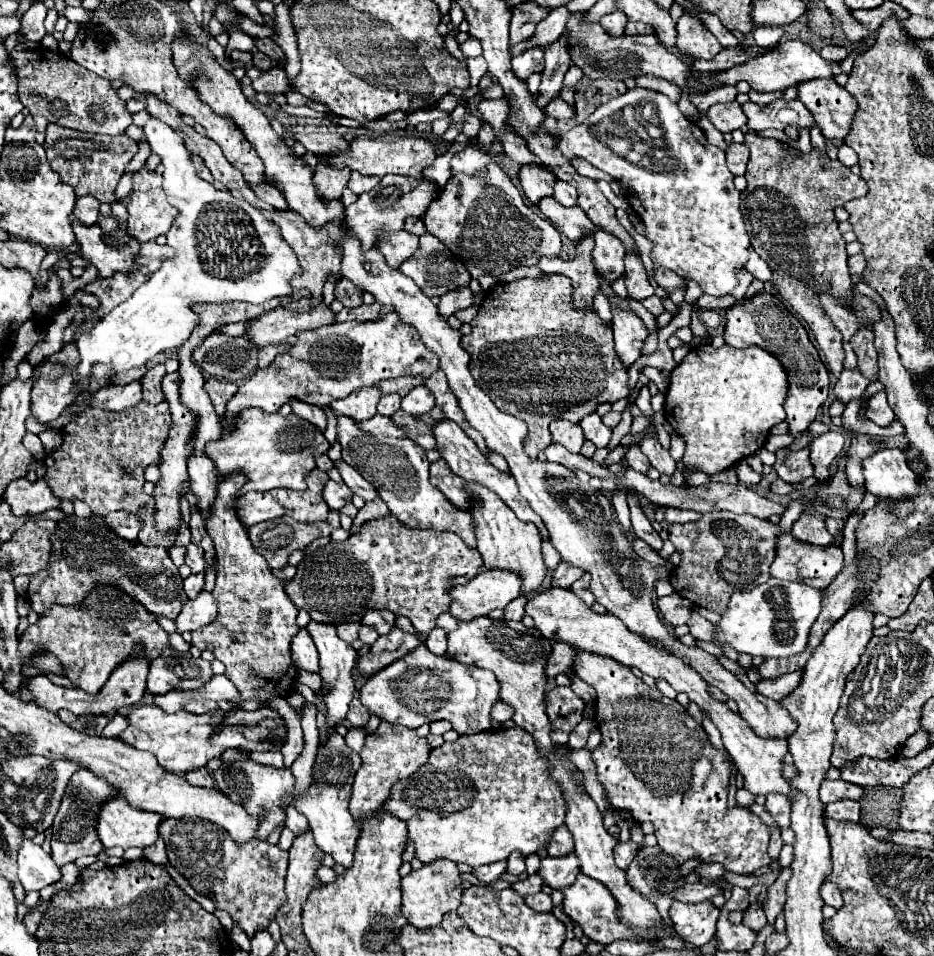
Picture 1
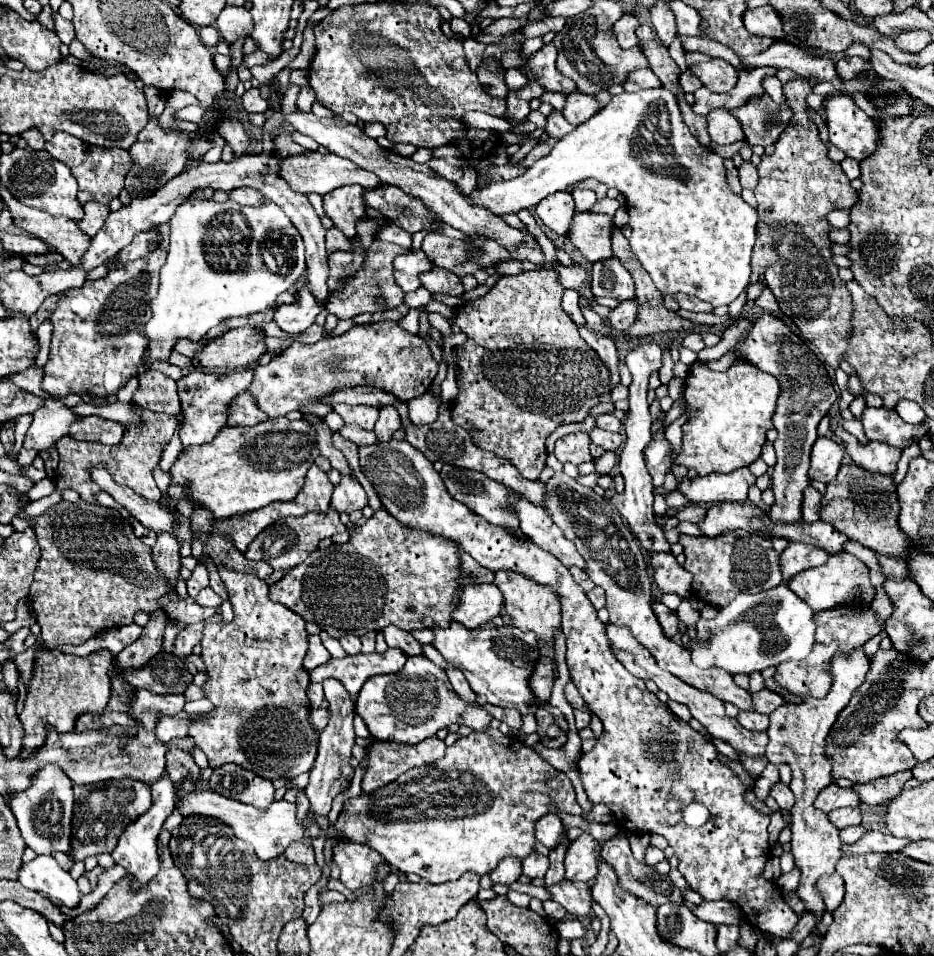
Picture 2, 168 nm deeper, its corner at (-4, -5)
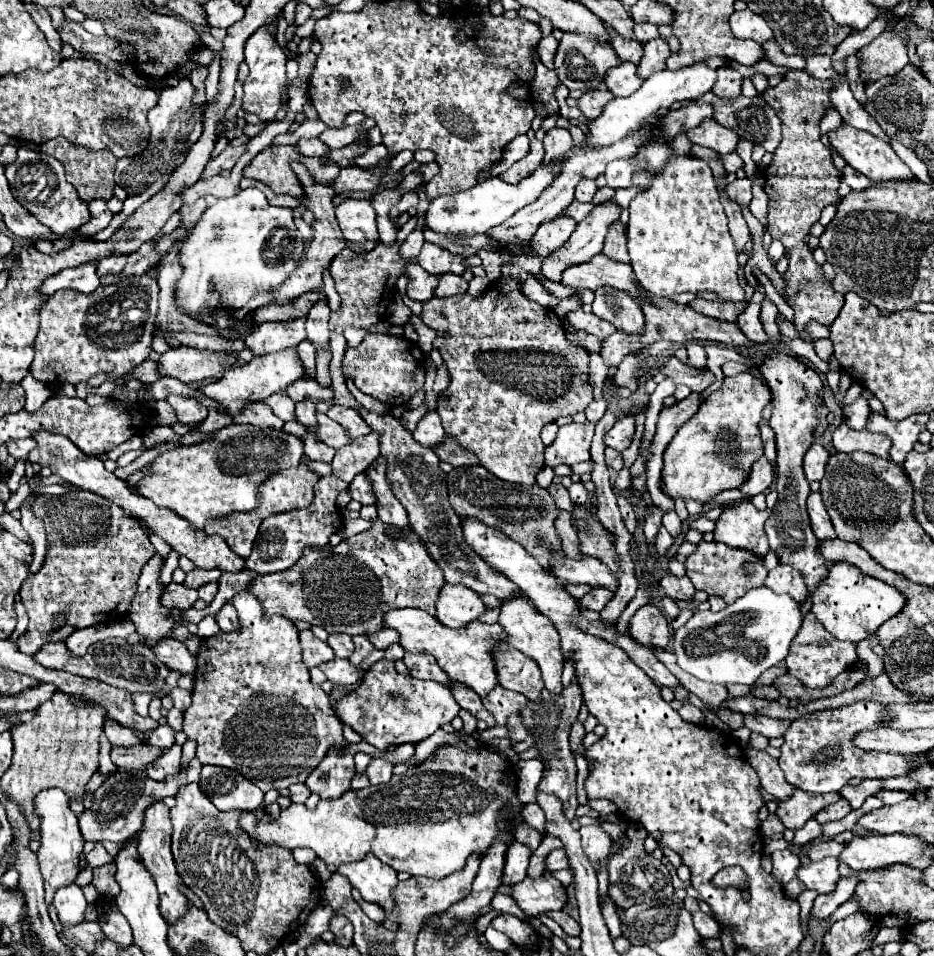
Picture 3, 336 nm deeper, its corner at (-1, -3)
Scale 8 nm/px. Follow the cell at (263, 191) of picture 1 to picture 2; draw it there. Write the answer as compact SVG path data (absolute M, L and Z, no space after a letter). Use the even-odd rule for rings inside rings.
M235 189L235 191L231 191L231 195L229 195L233 201L237 201L237 203L241 203L241 205L251 205L251 207L259 207L259 203L263 203L263 193L261 191L255 191L255 189Z

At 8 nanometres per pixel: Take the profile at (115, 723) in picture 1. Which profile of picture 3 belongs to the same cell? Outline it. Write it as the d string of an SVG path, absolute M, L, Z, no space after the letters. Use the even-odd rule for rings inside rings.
M46 789L40 791L36 797L36 811L40 815L40 833L42 833L42 845L38 851L38 863L40 873L44 877L44 891L46 891L46 905L52 905L52 897L56 889L64 885L72 885L78 875L78 857L84 847L84 837L78 829L78 817L70 811L68 797L60 789Z

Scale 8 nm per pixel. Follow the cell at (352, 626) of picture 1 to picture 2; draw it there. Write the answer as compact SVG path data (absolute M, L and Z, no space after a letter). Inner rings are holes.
M343 635L343 637L339 637L339 643L341 643L341 647L343 647L349 655L359 653L359 649L361 649L361 641L359 641L359 637L355 637L355 635Z

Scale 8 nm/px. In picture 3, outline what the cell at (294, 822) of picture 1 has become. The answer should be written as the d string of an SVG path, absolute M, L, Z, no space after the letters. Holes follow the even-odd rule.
M296 783L290 787L290 793L292 793L292 803L306 803L306 799L310 797L310 789L304 785L304 783Z

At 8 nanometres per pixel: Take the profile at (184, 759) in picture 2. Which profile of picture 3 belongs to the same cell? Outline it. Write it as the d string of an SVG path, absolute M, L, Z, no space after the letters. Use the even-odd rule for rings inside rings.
M134 745L134 747L112 747L110 757L112 763L118 769L144 769L148 763L152 763L154 759L158 759L162 755L162 749L152 747L152 745Z

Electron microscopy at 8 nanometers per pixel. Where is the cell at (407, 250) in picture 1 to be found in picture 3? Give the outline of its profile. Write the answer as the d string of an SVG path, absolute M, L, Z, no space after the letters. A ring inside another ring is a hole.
M410 263L406 267L406 273L410 275L406 295L414 301L420 301L420 303L430 301L434 297L434 289L438 285L438 279L434 275L430 275L428 271L424 271L418 263Z

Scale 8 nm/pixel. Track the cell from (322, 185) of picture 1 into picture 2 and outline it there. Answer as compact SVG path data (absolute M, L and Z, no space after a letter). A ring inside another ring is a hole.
M347 185L339 187L323 197L323 207L327 217L337 229L341 229L349 239L355 235L355 221L365 217L363 187Z

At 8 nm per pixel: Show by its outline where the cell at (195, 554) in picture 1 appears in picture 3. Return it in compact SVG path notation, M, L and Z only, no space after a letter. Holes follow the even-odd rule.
M170 583L164 591L164 605L168 605L168 609L178 609L178 611L188 611L194 601L198 599L198 591L188 589L186 585L178 585L178 583Z

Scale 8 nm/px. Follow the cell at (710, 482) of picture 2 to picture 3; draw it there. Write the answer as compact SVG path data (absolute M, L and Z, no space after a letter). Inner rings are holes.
M760 457L754 467L752 467L752 473L750 473L750 479L748 483L744 483L740 487L740 491L748 493L748 495L758 495L758 493L764 493L772 481L776 477L776 471L774 471L774 463L768 461L766 457Z

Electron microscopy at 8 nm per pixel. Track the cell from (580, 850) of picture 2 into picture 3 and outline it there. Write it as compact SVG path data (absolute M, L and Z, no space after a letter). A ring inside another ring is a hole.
M600 825L580 827L580 835L582 835L582 849L590 861L602 861L604 857L608 857L612 839Z

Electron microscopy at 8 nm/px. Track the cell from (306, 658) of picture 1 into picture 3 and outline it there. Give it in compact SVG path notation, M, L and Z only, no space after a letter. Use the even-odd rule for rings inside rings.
M300 631L300 645L304 655L304 665L310 669L318 667L324 661L334 659L334 651L328 649L328 645L320 641L312 631Z

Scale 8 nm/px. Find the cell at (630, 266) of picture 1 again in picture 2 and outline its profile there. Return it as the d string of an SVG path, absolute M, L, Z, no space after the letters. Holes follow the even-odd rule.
M629 299L627 303L617 305L607 319L609 319L609 323L611 323L615 329L625 331L627 327L631 327L631 323L635 321L635 315L637 315L637 313L639 313L639 305L635 303L635 299Z

